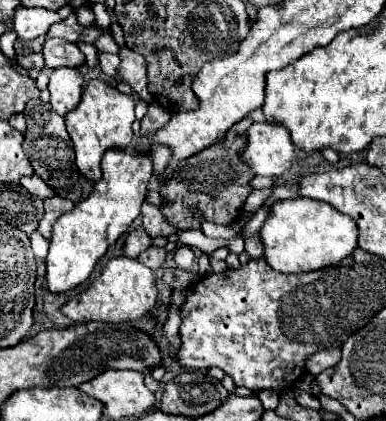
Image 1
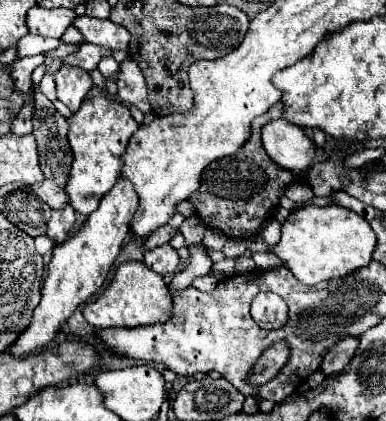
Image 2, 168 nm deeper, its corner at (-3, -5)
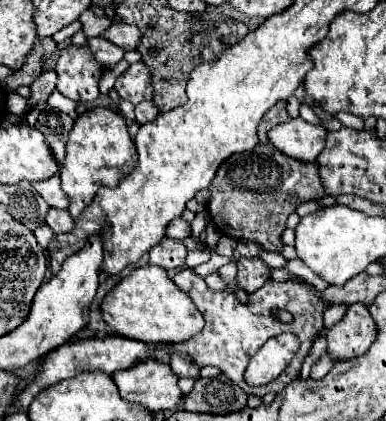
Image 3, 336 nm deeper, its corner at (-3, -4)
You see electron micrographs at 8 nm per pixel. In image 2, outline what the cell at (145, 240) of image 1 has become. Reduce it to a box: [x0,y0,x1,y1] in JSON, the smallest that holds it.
[144,225,176,251]

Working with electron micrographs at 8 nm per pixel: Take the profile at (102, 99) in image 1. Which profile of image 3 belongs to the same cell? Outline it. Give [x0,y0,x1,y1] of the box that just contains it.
[60,108,136,218]

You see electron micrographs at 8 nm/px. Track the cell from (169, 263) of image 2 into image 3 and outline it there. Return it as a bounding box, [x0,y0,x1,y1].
[150,236,188,270]

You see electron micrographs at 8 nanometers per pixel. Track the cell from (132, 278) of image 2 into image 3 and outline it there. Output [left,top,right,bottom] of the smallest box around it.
[102,266,204,344]

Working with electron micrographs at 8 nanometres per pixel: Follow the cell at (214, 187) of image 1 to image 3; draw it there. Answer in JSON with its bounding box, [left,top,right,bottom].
[208,102,326,254]

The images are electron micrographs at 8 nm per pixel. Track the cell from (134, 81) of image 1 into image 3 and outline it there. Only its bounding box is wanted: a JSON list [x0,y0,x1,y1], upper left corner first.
[114,62,154,106]

